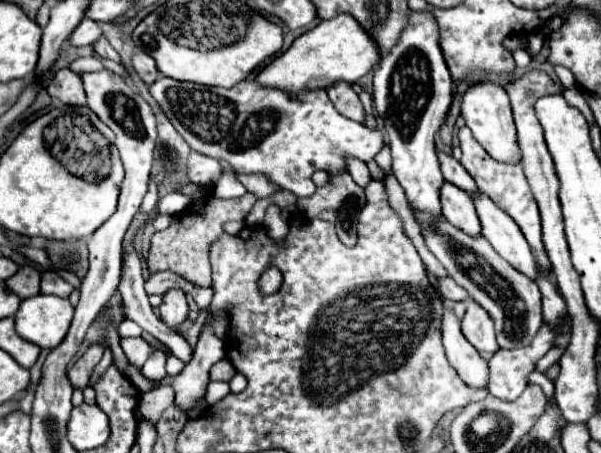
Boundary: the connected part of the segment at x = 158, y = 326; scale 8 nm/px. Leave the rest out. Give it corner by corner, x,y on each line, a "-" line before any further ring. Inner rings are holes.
126,246
126,256
122,260
122,276
118,290
122,294
126,314
130,320
142,326
144,332
152,334
160,342
164,342
176,358
180,358
184,364
190,362
192,358
192,348
188,342
178,334
172,332
154,312
154,308
148,302
148,294
144,290
144,280
142,280
142,264
138,254
134,252
132,246

